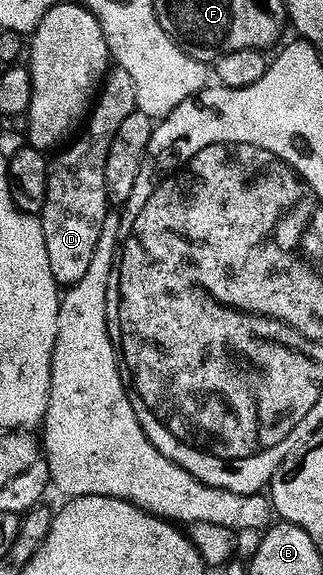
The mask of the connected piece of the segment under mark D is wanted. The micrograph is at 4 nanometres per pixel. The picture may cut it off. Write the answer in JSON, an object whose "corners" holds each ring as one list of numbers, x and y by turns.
{"corners":[[113,66,83,128,84,136,82,131,79,138,64,149,69,151,61,150,61,155,51,164,42,222,46,253,50,253,50,269,61,288,67,289,82,281,82,277,86,277,86,269,90,269,90,261,94,261,94,249,98,249,98,237,102,237,102,225,106,225,110,210,106,189,106,161,110,157,110,145,126,117,136,110,134,77,130,77,126,69]]}

